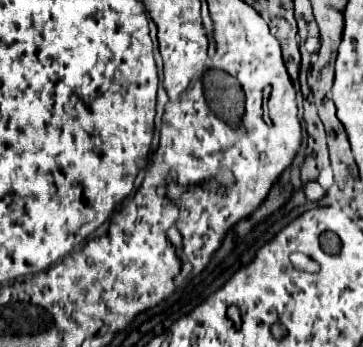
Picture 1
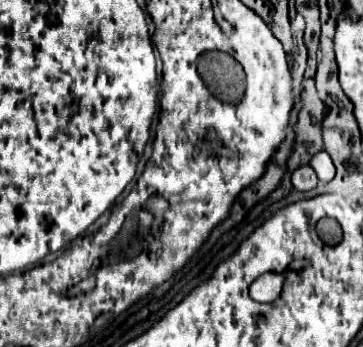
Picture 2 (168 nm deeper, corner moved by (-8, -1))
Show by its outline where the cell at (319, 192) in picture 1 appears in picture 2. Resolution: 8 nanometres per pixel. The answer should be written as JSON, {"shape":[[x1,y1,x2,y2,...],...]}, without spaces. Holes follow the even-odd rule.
{"shape":[[304,165,304,167,298,167,296,171,292,171,292,185,298,191,310,191,316,187,316,183,318,183,318,179,316,179,316,173,312,171,312,167]]}

